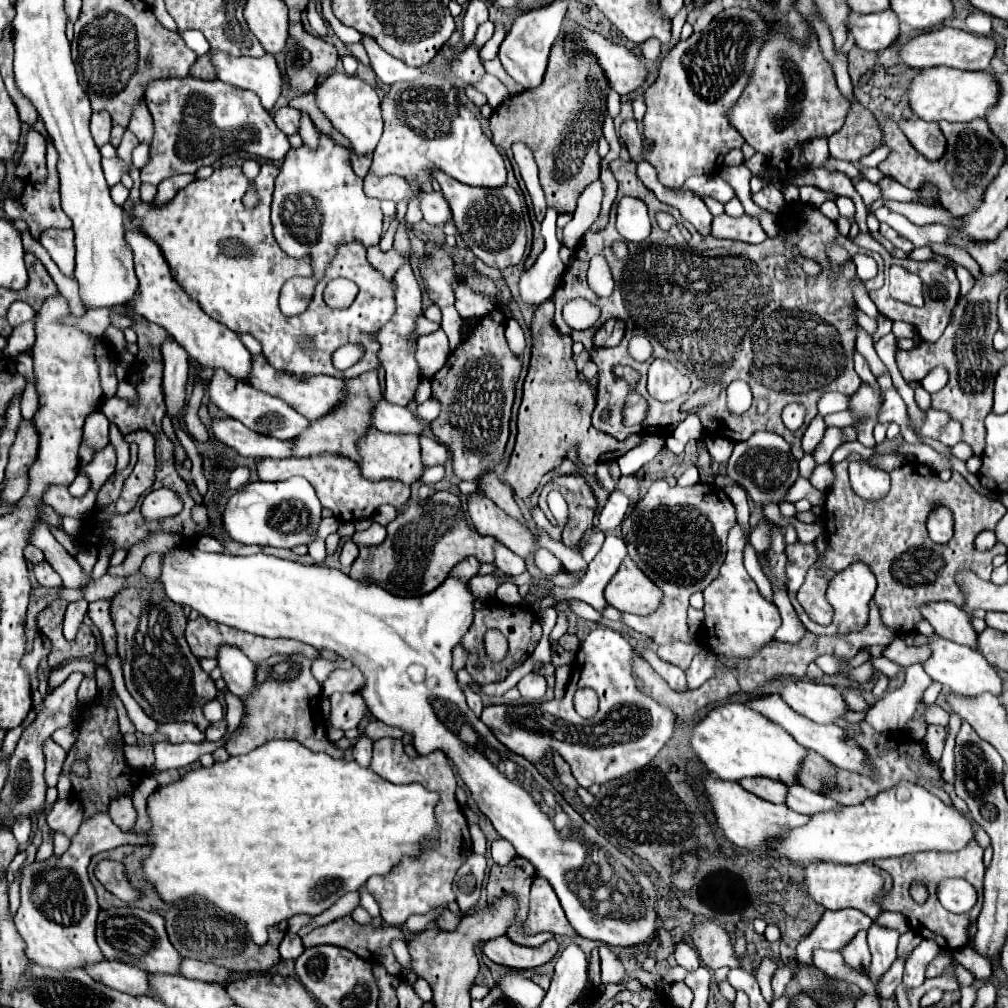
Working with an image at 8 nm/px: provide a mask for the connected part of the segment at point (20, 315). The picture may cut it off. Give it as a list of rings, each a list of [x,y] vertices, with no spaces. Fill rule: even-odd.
[[[13,302],[13,304],[9,306],[9,312],[7,312],[7,322],[9,322],[13,328],[17,328],[17,326],[21,326],[23,322],[33,320],[33,316],[35,316],[35,310],[33,310],[29,304],[25,304],[25,302]]]

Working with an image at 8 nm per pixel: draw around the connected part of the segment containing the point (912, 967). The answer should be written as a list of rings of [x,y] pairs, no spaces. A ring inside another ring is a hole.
[[[921,940],[921,944],[913,948],[913,952],[905,960],[903,982],[907,984],[907,988],[915,988],[923,984],[925,968],[937,956],[937,952],[939,952],[939,946],[933,940]]]

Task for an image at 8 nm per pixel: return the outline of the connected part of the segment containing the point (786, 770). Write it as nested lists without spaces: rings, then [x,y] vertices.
[[[739,702],[715,706],[705,718],[701,718],[691,728],[689,746],[711,774],[719,780],[735,782],[743,776],[767,776],[791,786],[795,784],[799,764],[805,756],[805,748],[797,744],[791,734]]]

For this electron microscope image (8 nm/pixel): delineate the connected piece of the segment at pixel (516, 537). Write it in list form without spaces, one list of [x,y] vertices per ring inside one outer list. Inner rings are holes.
[[[479,486],[473,494],[467,496],[467,502],[469,516],[481,536],[493,536],[523,560],[533,556],[537,550],[537,538],[531,534],[531,530],[505,514],[489,496],[485,496]]]

